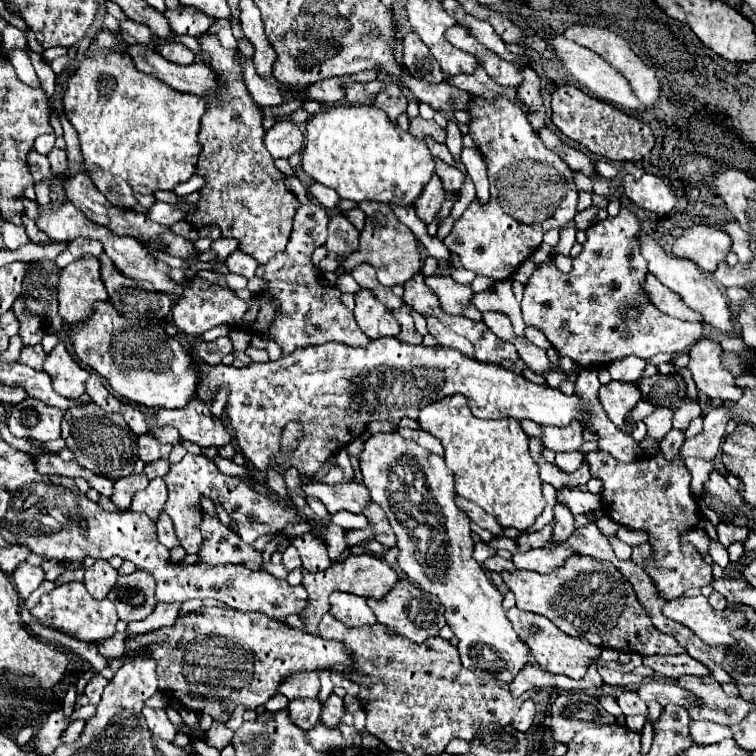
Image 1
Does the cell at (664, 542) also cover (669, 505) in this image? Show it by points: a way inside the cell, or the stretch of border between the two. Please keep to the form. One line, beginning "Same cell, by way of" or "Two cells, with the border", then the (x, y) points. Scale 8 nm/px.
Same cell, by way of (672, 523)

